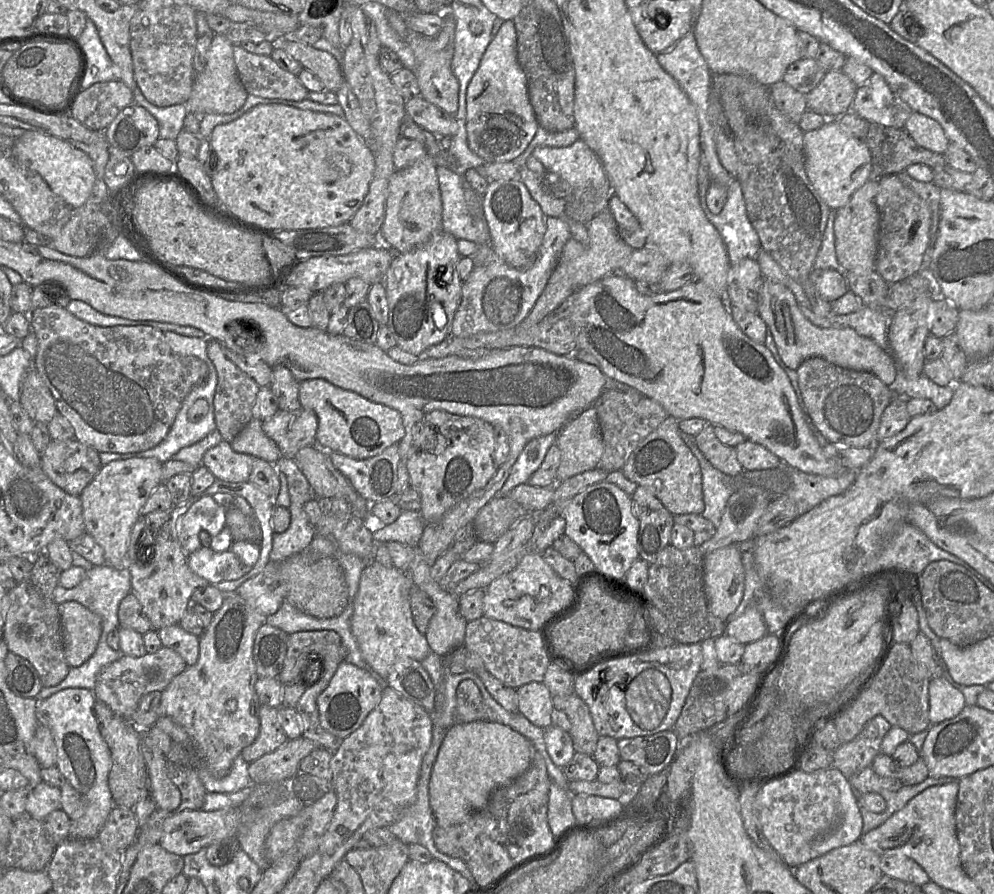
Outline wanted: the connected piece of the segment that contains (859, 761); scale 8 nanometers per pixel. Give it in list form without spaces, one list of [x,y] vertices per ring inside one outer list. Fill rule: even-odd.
[[[881,715],[873,718],[878,726],[877,738],[870,739],[859,735],[848,743],[841,744],[833,752],[832,766],[839,769],[849,780],[854,774],[871,766],[874,758],[881,753],[880,746],[883,737],[892,725]]]

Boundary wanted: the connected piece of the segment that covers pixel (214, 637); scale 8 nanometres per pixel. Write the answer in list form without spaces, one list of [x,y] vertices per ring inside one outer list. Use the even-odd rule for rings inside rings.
[[[227,594],[221,607],[213,613],[210,625],[199,637],[196,663],[171,680],[161,692],[162,698],[156,709],[136,715],[131,721],[142,733],[160,718],[170,717],[201,747],[202,759],[207,761],[211,774],[217,779],[224,777],[234,759],[259,733],[261,704],[255,691],[259,677],[253,660],[253,645],[256,633],[266,619],[239,595]]]

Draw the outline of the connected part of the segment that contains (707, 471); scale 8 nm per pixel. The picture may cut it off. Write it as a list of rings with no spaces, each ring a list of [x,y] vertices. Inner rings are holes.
[[[686,436],[685,441],[698,459],[702,473],[705,508],[701,514],[715,527],[718,527],[727,501],[735,492],[735,480],[733,476],[726,475],[712,466],[696,446],[693,437]]]

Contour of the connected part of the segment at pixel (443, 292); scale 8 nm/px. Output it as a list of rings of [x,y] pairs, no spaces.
[[[444,231],[419,248],[395,254],[384,278],[384,288],[388,303],[387,325],[394,335],[396,346],[422,357],[427,347],[442,342],[450,335],[462,294],[463,280],[457,271],[461,257],[457,240]]]

